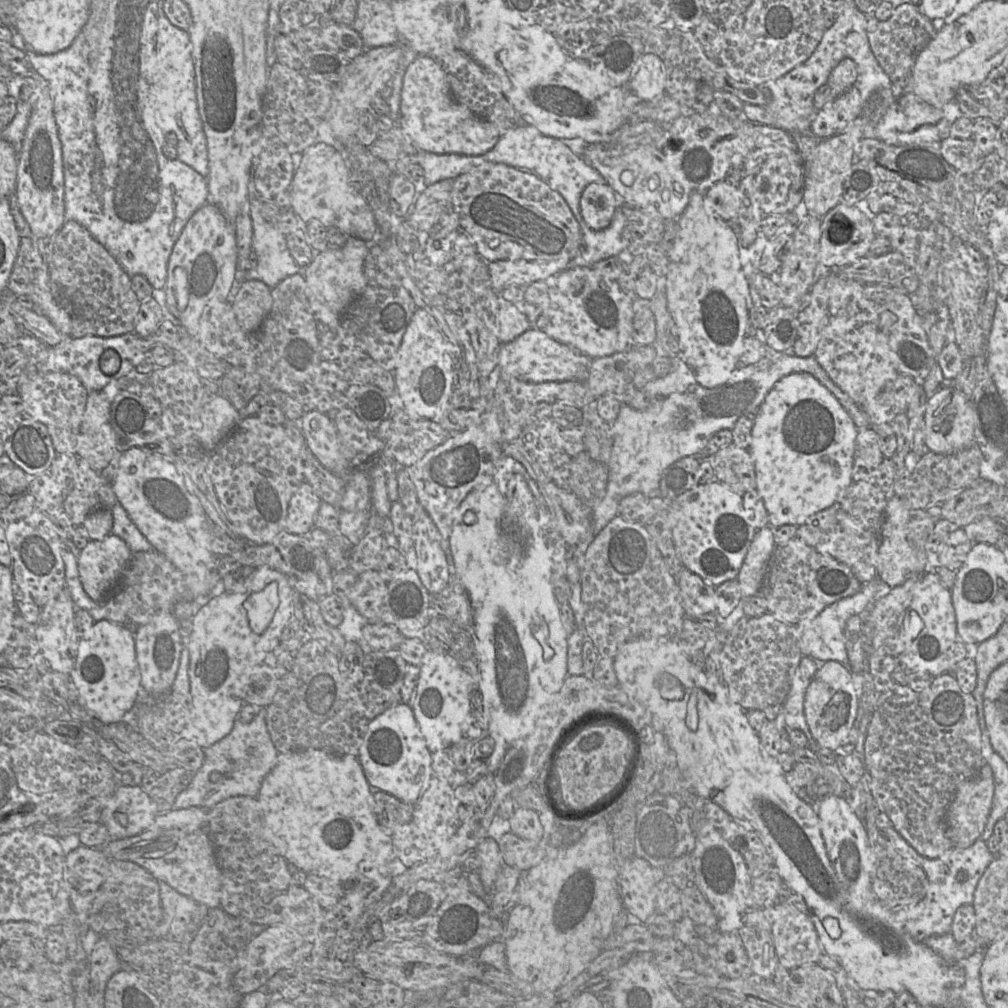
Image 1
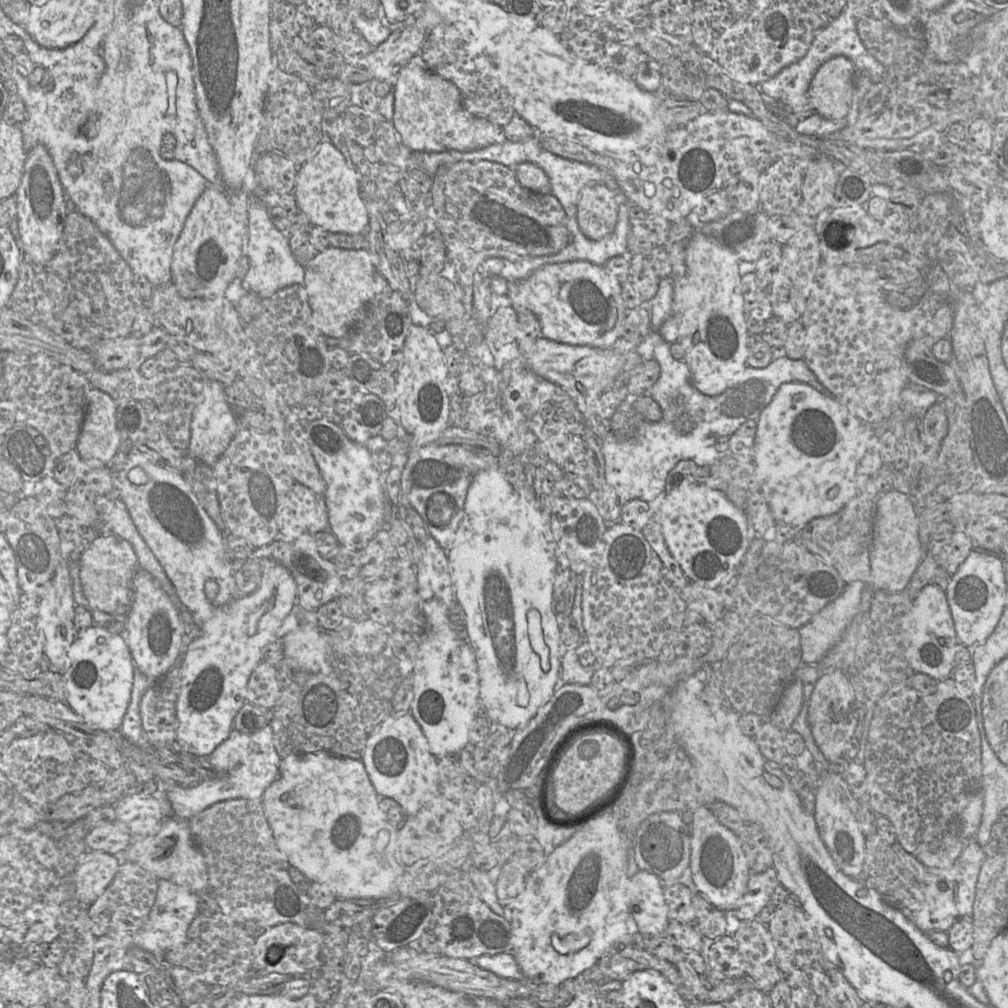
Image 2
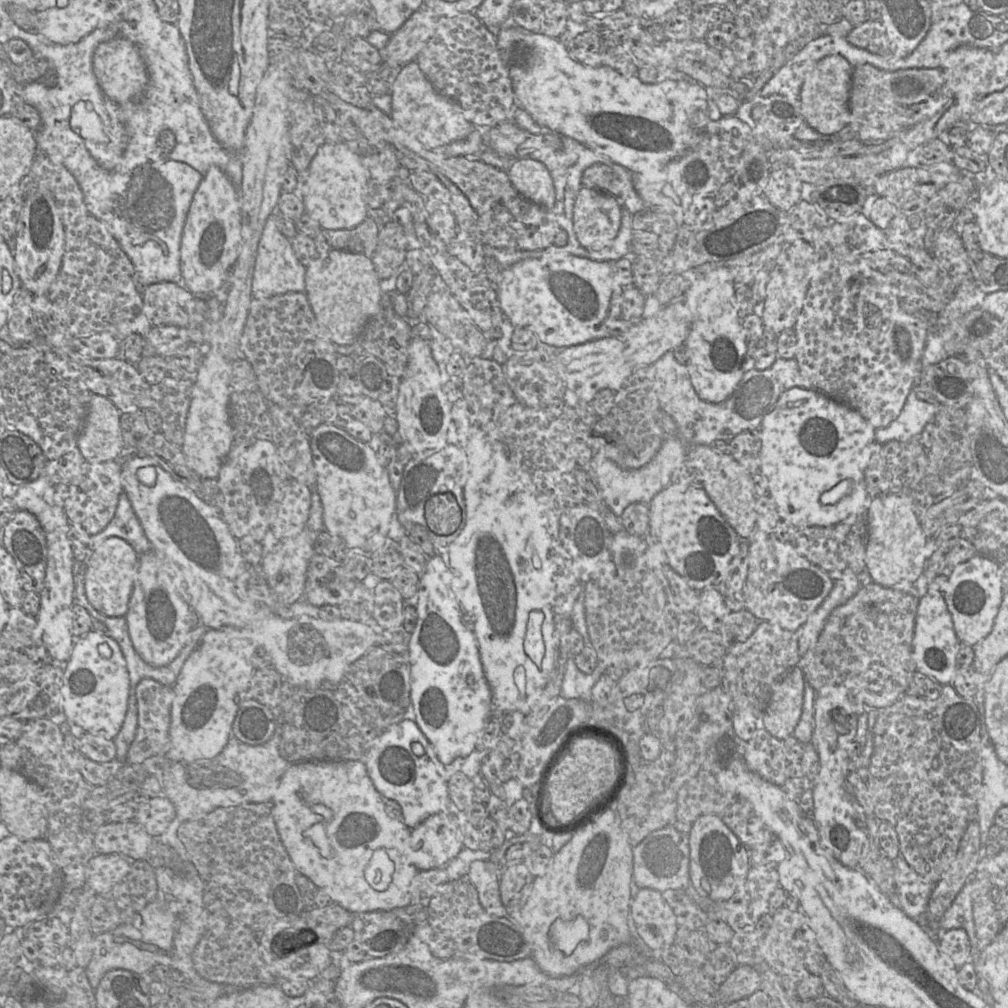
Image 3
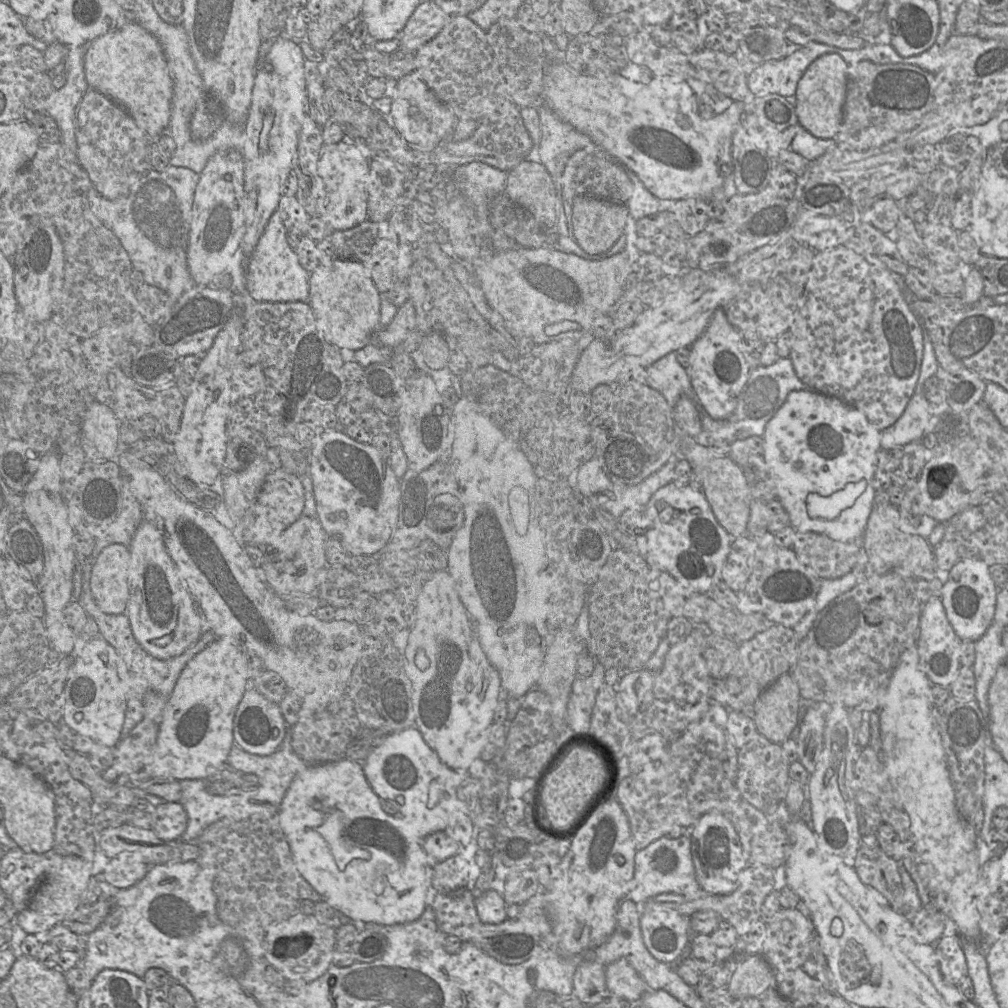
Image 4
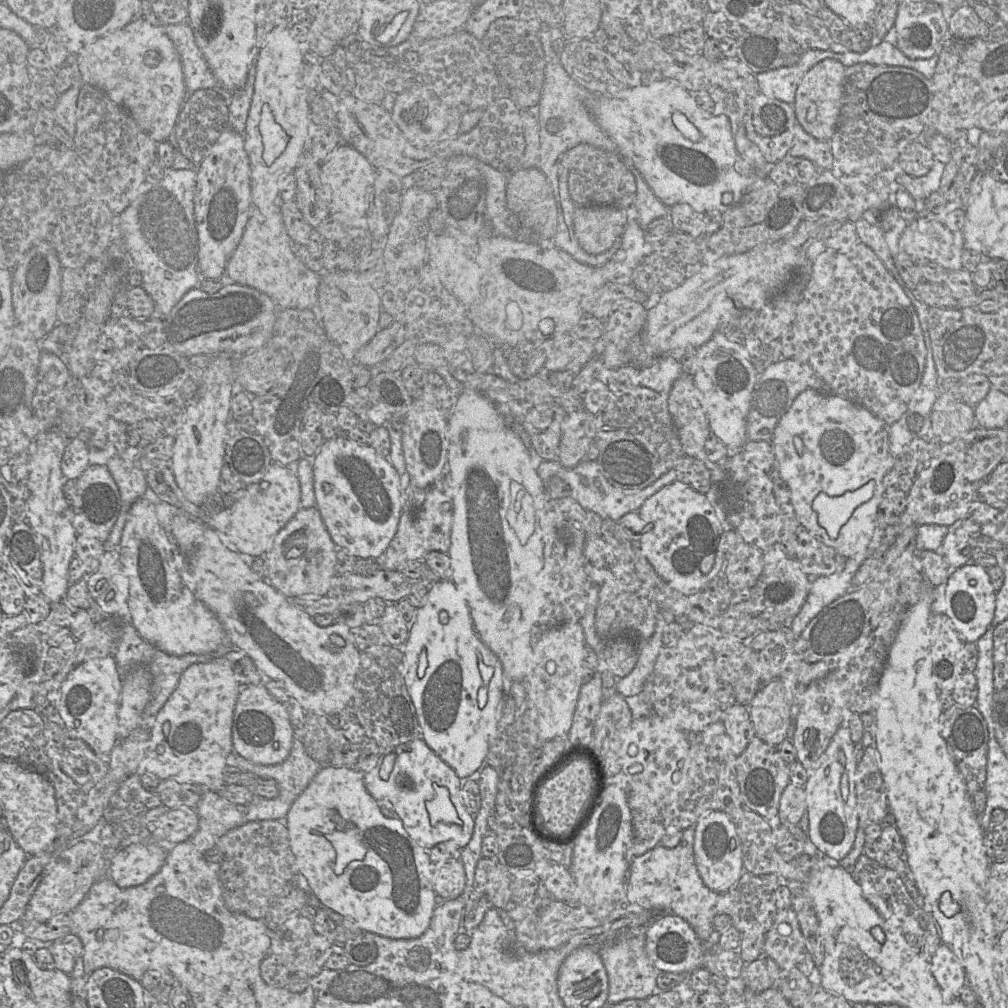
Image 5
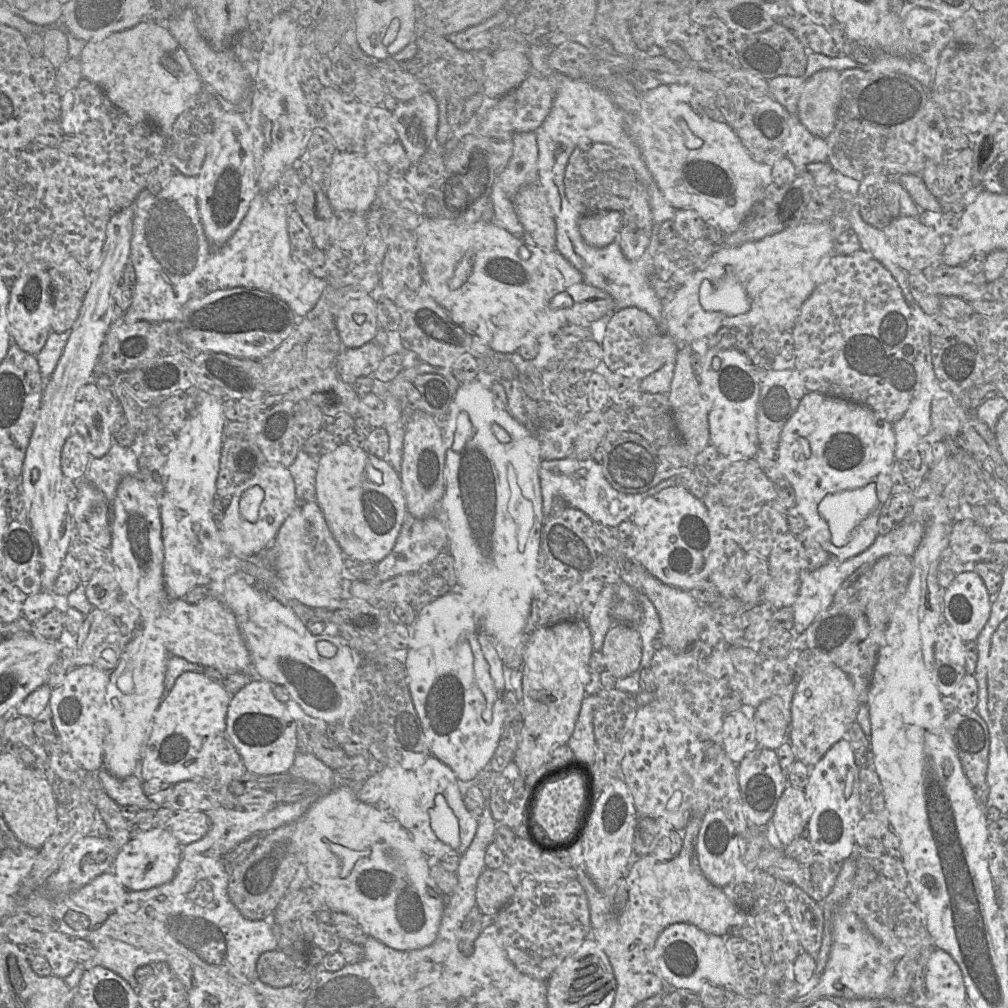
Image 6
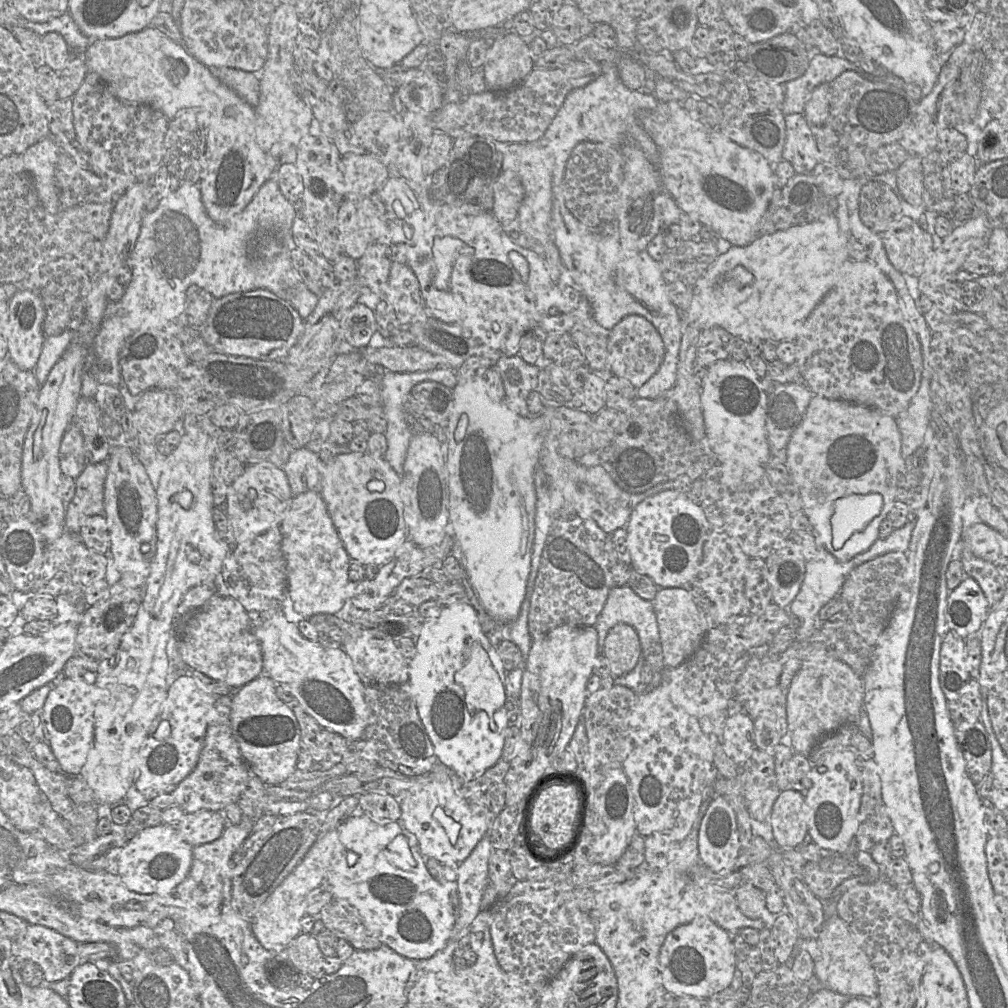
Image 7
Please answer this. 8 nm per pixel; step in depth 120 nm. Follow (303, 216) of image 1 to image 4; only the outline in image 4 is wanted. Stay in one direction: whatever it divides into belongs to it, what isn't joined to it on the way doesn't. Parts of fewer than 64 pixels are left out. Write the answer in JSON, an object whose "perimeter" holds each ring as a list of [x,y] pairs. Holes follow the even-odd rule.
{"perimeter":[[[343,140],[323,147],[317,163],[317,172],[324,183],[326,201],[319,216],[334,231],[348,230],[367,219],[369,197],[369,159],[361,142]]]}

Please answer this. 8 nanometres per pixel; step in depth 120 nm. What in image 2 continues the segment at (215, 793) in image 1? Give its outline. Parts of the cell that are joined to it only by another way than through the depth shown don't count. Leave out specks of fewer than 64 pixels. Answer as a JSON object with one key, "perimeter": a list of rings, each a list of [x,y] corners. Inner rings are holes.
{"perimeter":[[[267,709],[266,720],[268,724],[255,733],[245,734],[232,728],[228,738],[208,756],[210,767],[213,768],[213,774],[208,775],[206,779],[203,779],[197,785],[182,786],[178,783],[164,783],[163,780],[155,778],[157,783],[156,793],[165,792],[175,817],[189,820],[211,805],[228,799],[262,799],[266,788],[278,777],[281,761],[281,757],[278,755],[273,742],[273,730],[270,725],[272,712],[272,709]]]}

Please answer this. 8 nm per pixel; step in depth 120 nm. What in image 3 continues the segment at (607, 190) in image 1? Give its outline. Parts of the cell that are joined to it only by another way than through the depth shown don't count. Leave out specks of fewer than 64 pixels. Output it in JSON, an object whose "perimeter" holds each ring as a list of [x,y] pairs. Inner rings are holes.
{"perimeter":[[[582,187],[573,211],[574,232],[588,251],[607,247],[621,225],[622,204],[614,196],[597,189]]]}

